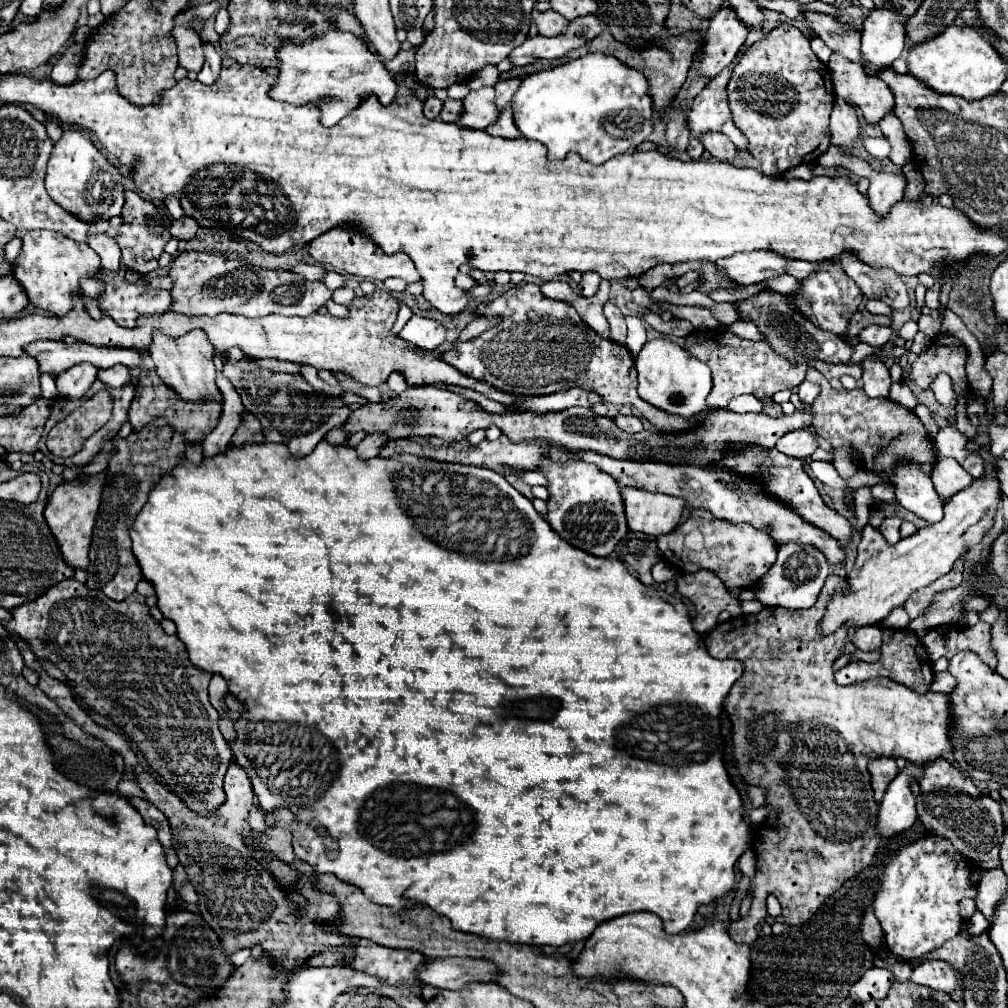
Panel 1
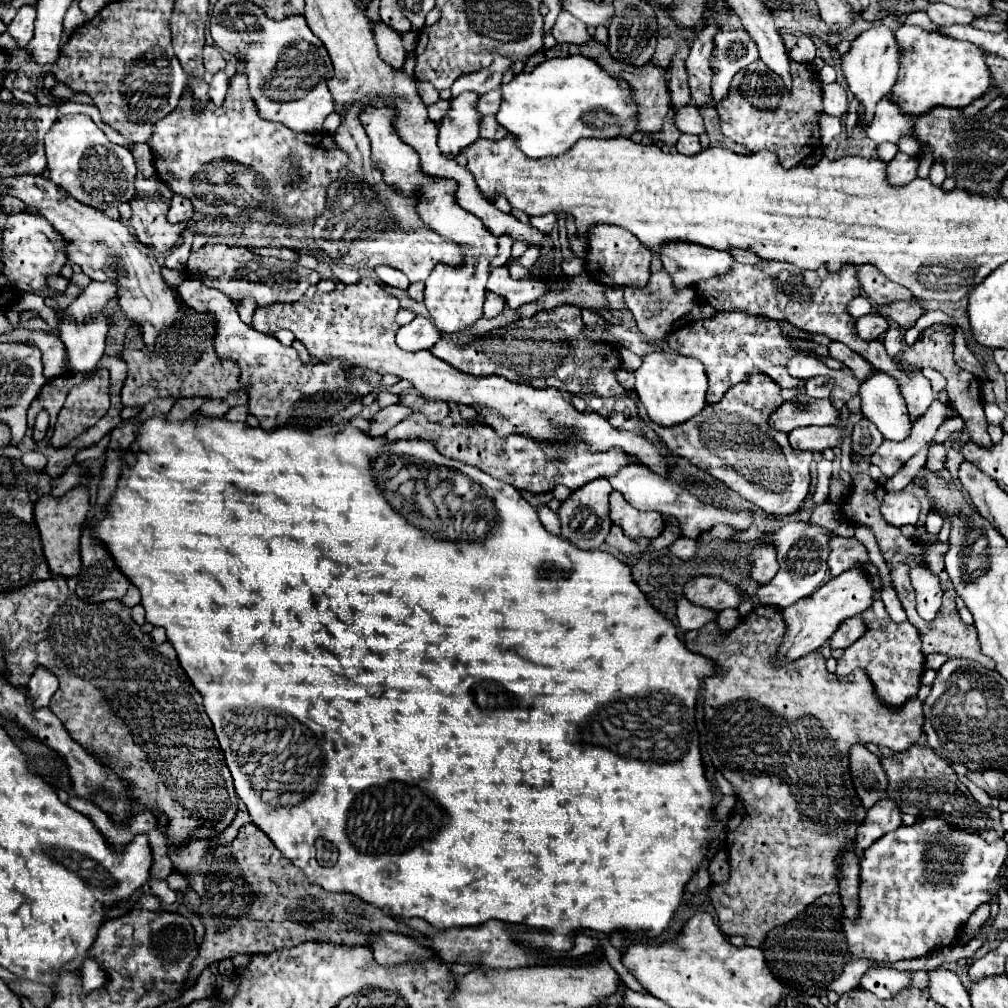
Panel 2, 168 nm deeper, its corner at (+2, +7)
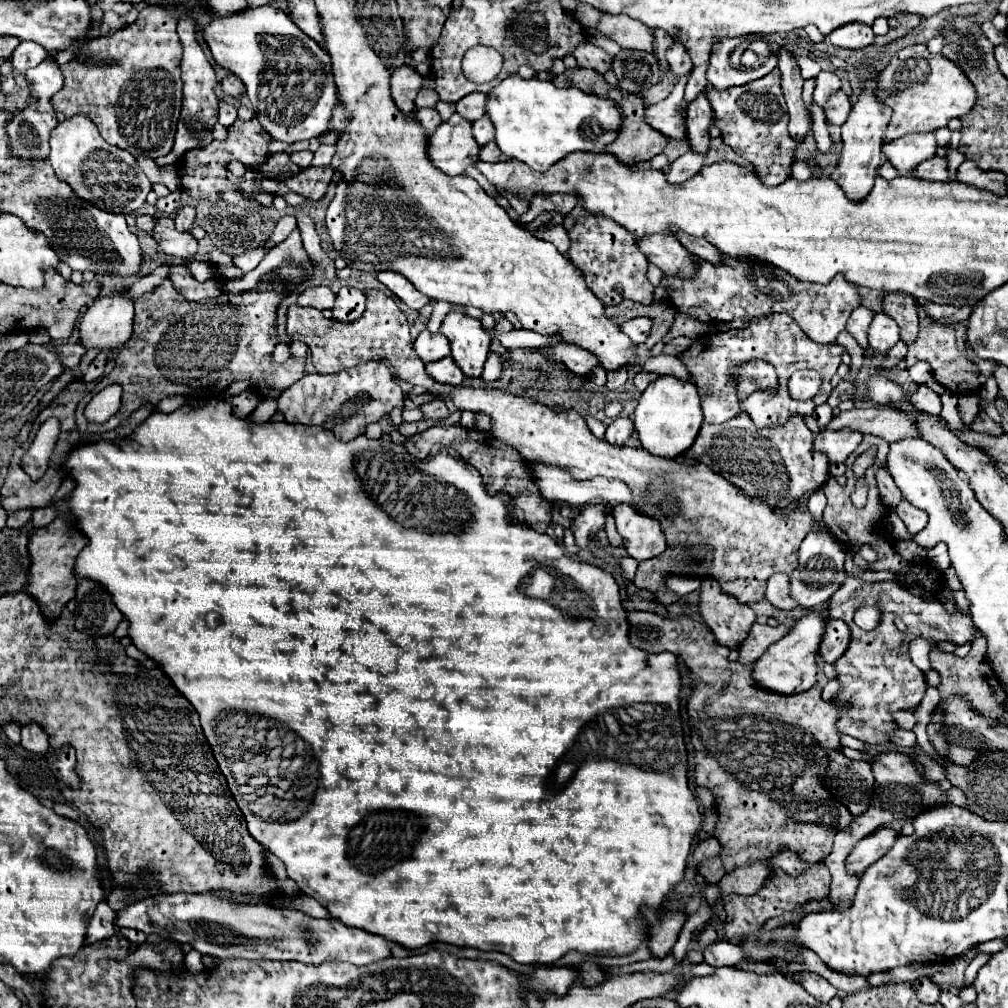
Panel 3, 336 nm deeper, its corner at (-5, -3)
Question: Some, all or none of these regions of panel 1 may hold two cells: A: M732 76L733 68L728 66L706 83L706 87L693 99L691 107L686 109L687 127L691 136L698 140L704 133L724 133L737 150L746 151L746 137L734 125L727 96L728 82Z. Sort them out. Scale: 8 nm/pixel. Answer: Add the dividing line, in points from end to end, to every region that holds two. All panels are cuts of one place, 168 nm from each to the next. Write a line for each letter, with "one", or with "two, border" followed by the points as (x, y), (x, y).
A: one

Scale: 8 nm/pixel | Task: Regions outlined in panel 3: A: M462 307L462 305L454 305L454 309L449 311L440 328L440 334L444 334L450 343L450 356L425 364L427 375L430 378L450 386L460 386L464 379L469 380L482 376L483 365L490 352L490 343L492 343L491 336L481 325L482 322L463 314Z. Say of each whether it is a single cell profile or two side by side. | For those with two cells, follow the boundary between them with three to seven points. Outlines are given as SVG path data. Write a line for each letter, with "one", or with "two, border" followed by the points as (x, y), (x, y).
A: two, border (450, 354), (457, 366), (464, 378)

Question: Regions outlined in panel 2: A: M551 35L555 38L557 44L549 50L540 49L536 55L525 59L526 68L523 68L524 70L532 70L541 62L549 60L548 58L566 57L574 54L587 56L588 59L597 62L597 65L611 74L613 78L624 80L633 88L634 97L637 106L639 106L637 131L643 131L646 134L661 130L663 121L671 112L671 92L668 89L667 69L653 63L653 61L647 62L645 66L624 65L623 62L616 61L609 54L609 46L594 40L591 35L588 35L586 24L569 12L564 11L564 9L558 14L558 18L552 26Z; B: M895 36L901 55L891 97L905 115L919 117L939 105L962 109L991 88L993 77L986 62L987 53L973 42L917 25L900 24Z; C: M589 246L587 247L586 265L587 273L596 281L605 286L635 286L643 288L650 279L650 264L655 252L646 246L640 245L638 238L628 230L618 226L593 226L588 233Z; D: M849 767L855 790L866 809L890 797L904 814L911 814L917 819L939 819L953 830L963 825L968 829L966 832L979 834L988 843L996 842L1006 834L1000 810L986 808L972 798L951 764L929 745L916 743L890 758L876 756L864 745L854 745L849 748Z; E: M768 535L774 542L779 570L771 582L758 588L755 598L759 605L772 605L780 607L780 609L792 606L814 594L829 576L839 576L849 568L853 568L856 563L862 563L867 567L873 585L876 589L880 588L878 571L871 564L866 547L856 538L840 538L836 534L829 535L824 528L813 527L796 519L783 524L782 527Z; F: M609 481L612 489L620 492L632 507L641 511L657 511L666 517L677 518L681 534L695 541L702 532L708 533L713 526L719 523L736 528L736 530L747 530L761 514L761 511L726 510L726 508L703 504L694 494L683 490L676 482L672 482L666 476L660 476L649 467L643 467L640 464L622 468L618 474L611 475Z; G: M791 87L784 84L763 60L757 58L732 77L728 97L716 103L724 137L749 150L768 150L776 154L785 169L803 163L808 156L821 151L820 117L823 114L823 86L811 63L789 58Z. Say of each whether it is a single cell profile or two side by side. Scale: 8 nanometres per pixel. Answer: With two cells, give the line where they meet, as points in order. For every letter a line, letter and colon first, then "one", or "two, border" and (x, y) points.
A: two, border (592, 38), (583, 44), (557, 43)
B: one
C: one
D: two, border (881, 757), (881, 764), (886, 775), (887, 796)
E: two, border (830, 535), (826, 558), (829, 575)
F: one
G: one

